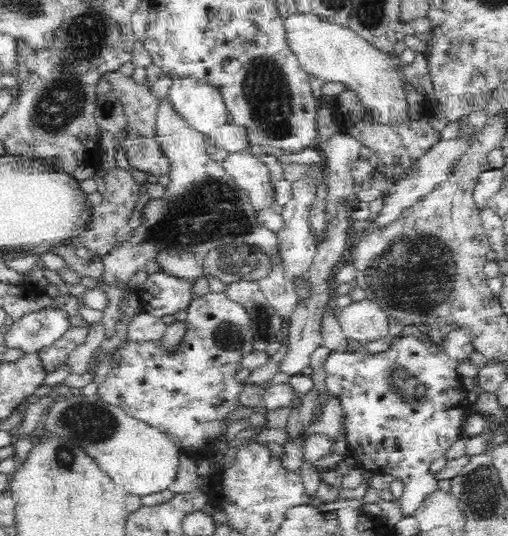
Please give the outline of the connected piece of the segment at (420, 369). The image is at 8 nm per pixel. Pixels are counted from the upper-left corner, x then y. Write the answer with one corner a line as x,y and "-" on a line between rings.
459,328
445,335
439,346
441,349
432,353
426,343
404,337
393,340
389,349
381,353
331,352
322,366
327,390
342,401
343,429
349,454
367,473
389,474
403,482
404,490
398,501
404,517
413,516
416,508
437,489
438,479
428,468
435,459
444,457
450,445
457,440
464,414
470,408
470,404
462,401
465,386
455,368
469,358
473,351
472,340

